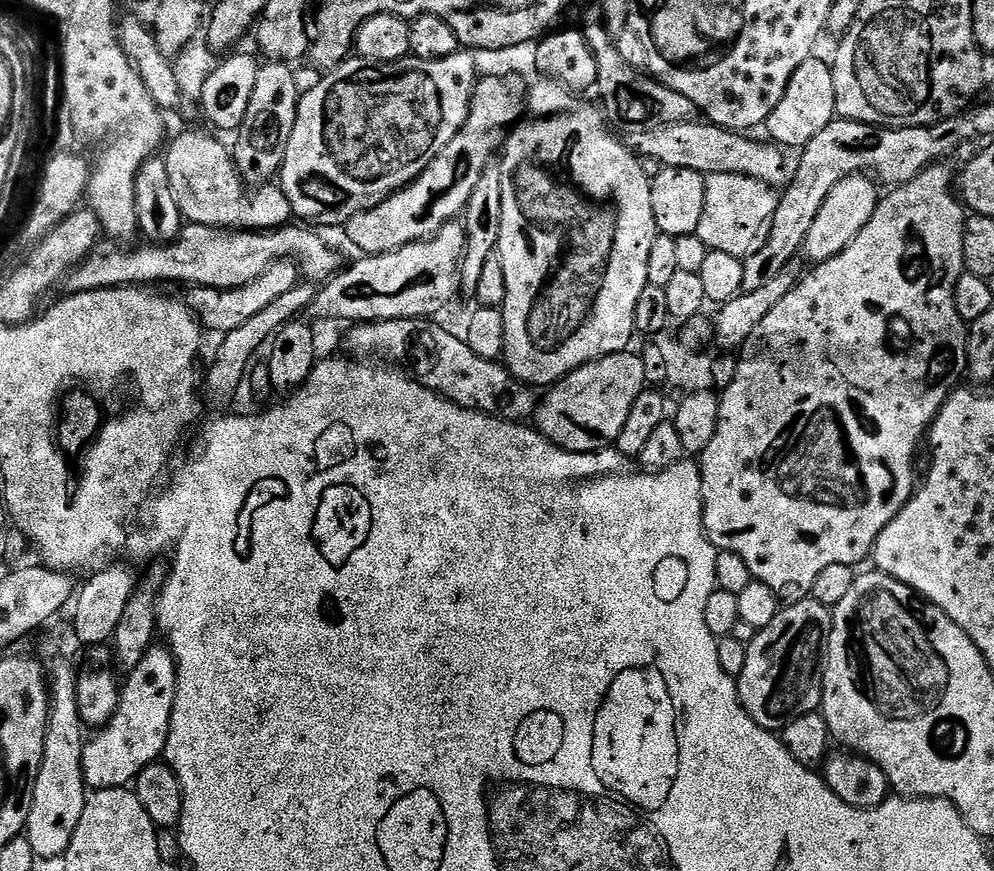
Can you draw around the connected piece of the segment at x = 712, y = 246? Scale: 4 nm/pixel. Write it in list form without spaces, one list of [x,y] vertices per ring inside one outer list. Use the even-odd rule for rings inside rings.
[[[714,174],[705,179],[704,185],[706,206],[702,206],[702,222],[698,222],[695,236],[702,238],[711,251],[734,254],[741,258],[747,256],[750,251],[748,240],[754,239],[756,235],[759,237],[772,219],[777,193],[754,178],[738,174]]]

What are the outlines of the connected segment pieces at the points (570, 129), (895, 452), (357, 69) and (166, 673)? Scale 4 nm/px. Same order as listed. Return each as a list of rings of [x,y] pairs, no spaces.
[[[544,78],[539,82],[541,84],[534,85],[527,93],[526,104],[540,117],[525,119],[511,129],[498,162],[510,162],[510,166],[514,166],[516,160],[524,160],[532,150],[536,150],[542,160],[556,160],[572,142],[572,168],[578,182],[594,196],[606,198],[612,194],[620,204],[620,212],[518,212],[506,164],[498,164],[502,186],[502,234],[498,234],[496,250],[506,273],[506,298],[502,305],[506,346],[502,363],[513,378],[536,390],[555,386],[562,377],[590,362],[615,352],[629,351],[631,344],[628,343],[637,335],[634,309],[642,290],[648,285],[646,266],[654,238],[658,235],[652,205],[652,181],[649,173],[644,173],[641,157],[609,127],[597,105],[595,108],[579,100],[576,97],[579,95],[554,80]]]
[[[944,162],[931,164],[925,172],[918,174],[918,178],[893,187],[889,191],[892,193],[889,196],[885,195],[880,203],[877,204],[870,222],[866,222],[866,226],[862,226],[862,234],[858,234],[858,238],[854,238],[854,242],[850,242],[850,246],[846,246],[846,250],[842,250],[842,254],[817,263],[813,267],[816,269],[809,276],[807,273],[800,283],[797,284],[796,288],[790,290],[790,294],[786,294],[786,298],[782,298],[782,302],[778,302],[778,306],[774,306],[774,310],[770,310],[770,314],[766,314],[766,318],[762,318],[762,323],[758,325],[758,330],[754,330],[754,334],[750,334],[750,338],[744,343],[744,347],[739,353],[738,374],[734,374],[734,382],[730,382],[730,386],[723,389],[720,396],[718,430],[714,434],[710,446],[706,446],[706,450],[699,453],[698,456],[700,473],[702,474],[704,529],[710,538],[710,542],[717,550],[738,554],[738,558],[742,558],[742,562],[746,562],[746,566],[750,566],[750,574],[753,580],[760,580],[766,586],[770,586],[770,590],[774,590],[774,594],[779,596],[781,601],[795,602],[809,599],[812,595],[814,578],[818,574],[822,574],[822,570],[826,570],[826,566],[842,566],[843,564],[860,566],[864,559],[867,561],[871,557],[872,549],[876,547],[876,540],[882,534],[882,530],[886,530],[886,526],[890,526],[892,519],[904,509],[906,502],[912,497],[913,492],[918,487],[918,476],[916,480],[916,451],[920,448],[920,440],[922,444],[922,441],[927,437],[931,429],[932,423],[936,421],[936,415],[942,410],[942,406],[947,402],[949,396],[957,388],[961,387],[963,380],[960,379],[965,379],[968,370],[968,328],[956,309],[956,287],[961,276],[965,273],[962,238],[964,237],[966,208],[962,203],[961,197],[954,191],[954,172],[952,176],[951,170],[947,168],[948,166]]]
[[[461,50],[437,60],[419,60],[418,57],[409,55],[403,60],[385,64],[373,60],[349,58],[343,64],[336,65],[327,74],[321,76],[324,77],[309,92],[307,89],[300,97],[298,114],[294,122],[294,134],[290,134],[290,146],[286,146],[286,158],[278,177],[278,187],[286,194],[292,207],[293,217],[297,221],[307,222],[312,226],[317,226],[316,224],[347,225],[350,218],[354,218],[360,212],[376,208],[387,196],[393,196],[395,192],[399,192],[407,184],[411,184],[416,177],[422,174],[422,170],[426,170],[426,166],[430,166],[430,162],[434,162],[434,158],[451,142],[454,134],[458,134],[458,130],[462,130],[468,117],[472,92],[476,89],[478,79],[474,55],[468,50]]]
[[[153,643],[146,658],[142,658],[142,662],[127,673],[126,679],[120,690],[116,712],[97,731],[100,733],[84,745],[82,774],[85,785],[92,792],[129,787],[140,772],[157,763],[166,750],[178,686],[176,659],[163,643]]]

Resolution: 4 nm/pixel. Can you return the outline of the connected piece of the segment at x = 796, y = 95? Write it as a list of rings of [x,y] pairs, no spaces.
[[[813,58],[802,62],[802,66],[794,70],[794,78],[790,78],[786,94],[782,94],[782,102],[778,102],[778,106],[774,106],[774,114],[770,114],[766,131],[773,136],[769,137],[777,145],[785,149],[802,150],[810,142],[810,138],[814,138],[814,134],[830,126],[834,119],[837,119],[837,114],[832,65],[827,59],[824,61]]]

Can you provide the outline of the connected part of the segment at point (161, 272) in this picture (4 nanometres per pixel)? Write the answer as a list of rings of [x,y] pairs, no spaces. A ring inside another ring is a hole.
[[[191,222],[185,223],[184,227],[180,229],[180,237],[178,237],[172,244],[154,244],[151,242],[145,243],[145,248],[136,248],[133,252],[123,252],[121,245],[116,242],[101,242],[92,249],[92,253],[83,260],[80,265],[74,269],[68,276],[66,281],[66,288],[69,293],[74,292],[89,292],[90,290],[102,290],[103,288],[122,288],[125,286],[164,286],[169,280],[172,284],[192,284],[188,286],[195,286],[200,290],[223,290],[225,288],[242,288],[247,284],[254,282],[262,273],[274,263],[275,260],[295,260],[299,269],[301,277],[308,282],[327,282],[341,271],[342,263],[340,264],[340,256],[323,240],[320,236],[315,236],[313,229],[308,226],[296,226],[300,228],[292,228],[293,226],[285,226],[275,230],[233,230],[230,228],[215,228],[214,226],[202,226],[201,224],[193,224]]]

